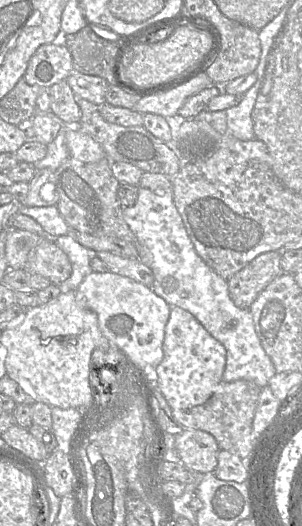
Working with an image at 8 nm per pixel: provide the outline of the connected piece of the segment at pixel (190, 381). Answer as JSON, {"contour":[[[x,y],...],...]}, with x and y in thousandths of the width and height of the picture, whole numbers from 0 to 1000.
{"contour":[[[566,582],[540,648],[543,679],[517,698],[520,736],[570,778],[616,779],[675,768],[735,724],[752,667],[623,591]]]}

